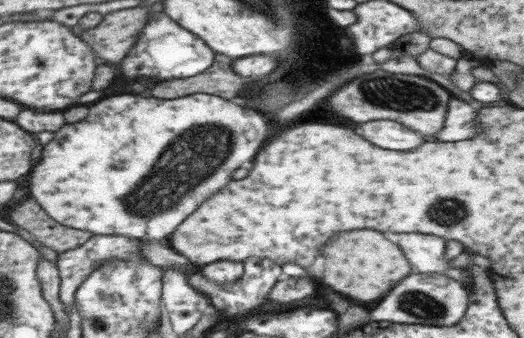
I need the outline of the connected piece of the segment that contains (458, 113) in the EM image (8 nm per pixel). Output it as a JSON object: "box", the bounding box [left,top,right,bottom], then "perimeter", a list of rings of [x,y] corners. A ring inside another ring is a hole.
{"box":[436,94,482,141],"perimeter":[[[451,94],[443,127],[436,133],[439,141],[461,141],[482,131],[476,123],[479,109]]]}

